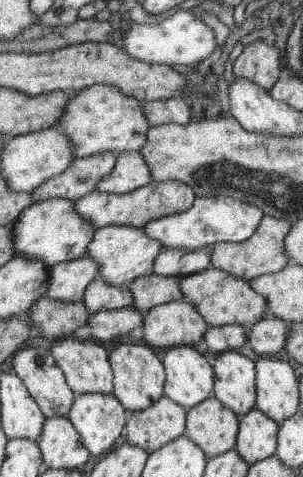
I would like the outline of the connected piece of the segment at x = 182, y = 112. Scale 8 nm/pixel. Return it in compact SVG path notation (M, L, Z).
M179 97L143 101L144 112L151 126L160 124L187 124L191 120L189 105Z

